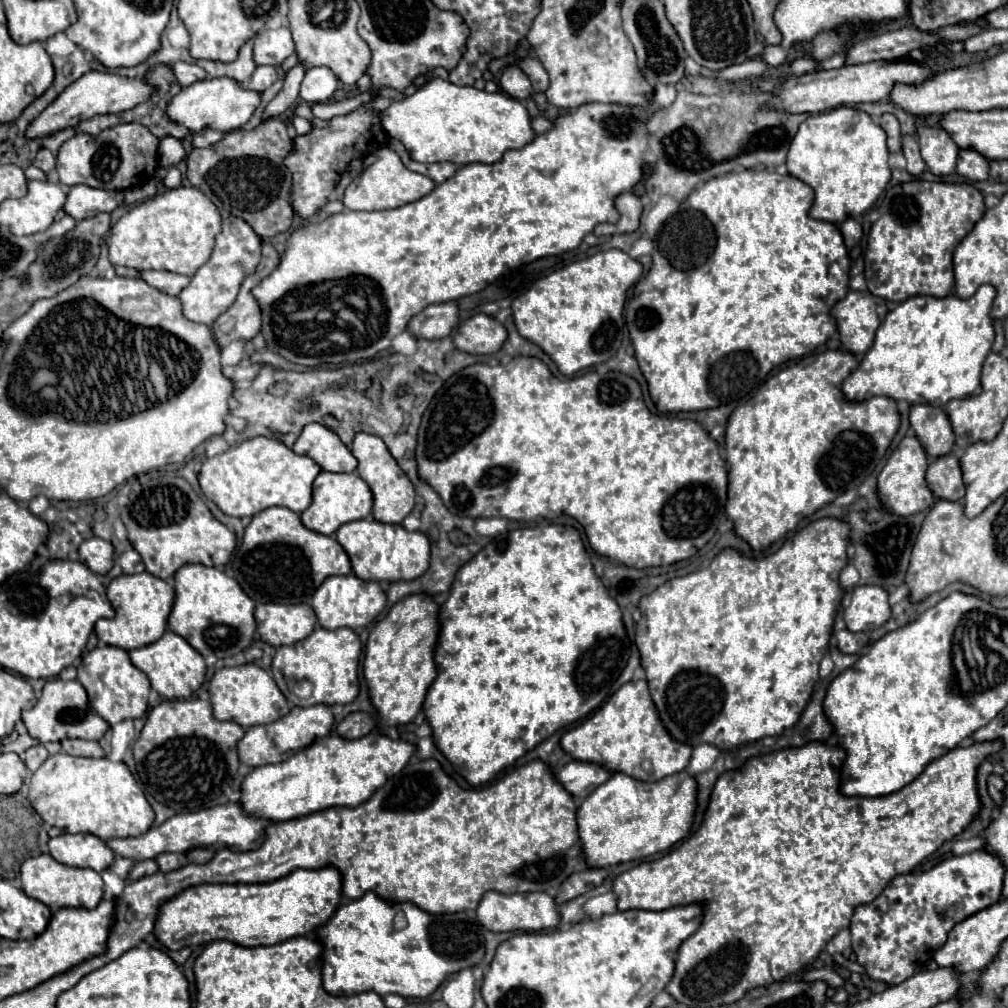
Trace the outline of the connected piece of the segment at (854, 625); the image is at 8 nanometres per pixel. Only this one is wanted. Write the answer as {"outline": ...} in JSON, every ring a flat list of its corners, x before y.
{"outline":[[857,586,851,604,843,610,843,620,851,632,871,632,891,618,887,592,881,586]]}

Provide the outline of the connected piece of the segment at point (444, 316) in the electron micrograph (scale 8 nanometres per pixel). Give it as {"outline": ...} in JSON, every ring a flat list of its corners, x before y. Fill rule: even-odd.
{"outline":[[443,302,431,304,419,312,407,326,407,332,417,340,439,340,449,336,451,328,457,324,457,304]]}

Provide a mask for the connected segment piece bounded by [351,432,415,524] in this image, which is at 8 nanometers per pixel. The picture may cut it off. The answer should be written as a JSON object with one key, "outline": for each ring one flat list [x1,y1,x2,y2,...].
{"outline":[[357,432,351,452,359,460,359,466,357,466,359,476,369,484,369,488,373,492,373,498,375,498,373,516,375,516,375,520,387,522,387,524,399,524,415,506,415,488,413,488,411,480,399,468,399,464,395,462,395,458,391,456,391,452,387,450,385,442,379,436,373,436,367,432]]}

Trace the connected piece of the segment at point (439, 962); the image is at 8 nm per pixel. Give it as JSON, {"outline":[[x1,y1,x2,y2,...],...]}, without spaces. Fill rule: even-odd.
{"outline":[[367,892,365,896,345,902,333,914,333,918,319,928,319,938,325,946,323,952,323,986,333,996,349,996,359,992,377,992,379,996,399,994,403,998,427,998,431,996,451,974,465,968,475,968,485,956,485,936,483,926,469,912,455,914,429,914,411,902,389,902],[403,912,407,926,403,930,395,928,395,914]]}

